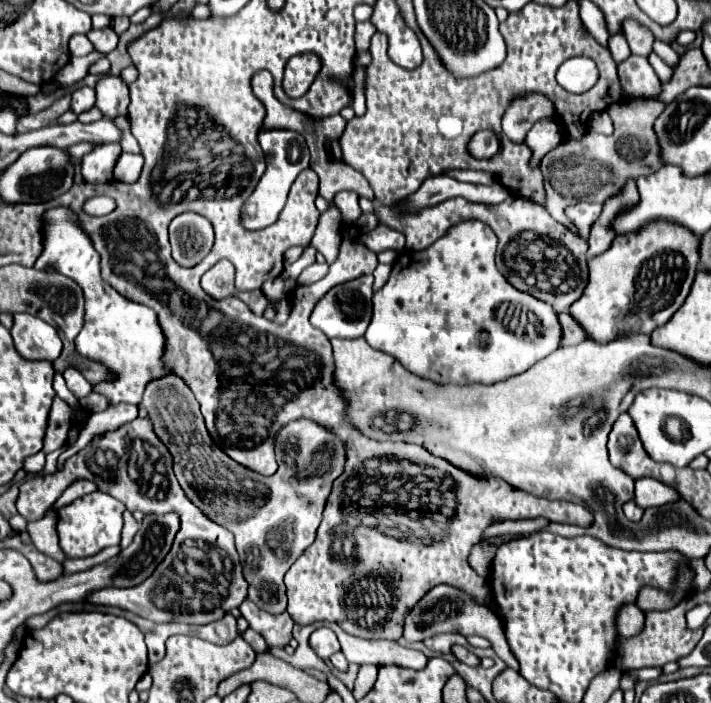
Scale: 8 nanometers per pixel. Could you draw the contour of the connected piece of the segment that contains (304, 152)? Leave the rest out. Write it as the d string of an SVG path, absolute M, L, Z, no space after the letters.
M270 129L270 131L260 131L258 135L258 143L264 151L264 159L266 159L266 171L262 175L262 179L258 181L254 193L246 199L244 207L242 207L242 225L246 229L262 229L268 227L272 221L278 219L280 211L284 209L290 185L294 183L296 175L308 167L308 147L306 141L300 133L296 131L288 131L288 129Z

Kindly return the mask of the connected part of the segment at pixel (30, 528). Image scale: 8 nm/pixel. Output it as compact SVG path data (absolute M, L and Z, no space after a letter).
M48 511L46 517L28 523L28 525L26 525L26 531L28 531L28 535L32 537L32 543L34 543L34 547L36 547L40 553L44 553L44 555L48 555L48 557L52 557L52 559L56 559L56 561L60 561L60 563L66 559L64 551L62 551L60 545L58 545L56 513Z

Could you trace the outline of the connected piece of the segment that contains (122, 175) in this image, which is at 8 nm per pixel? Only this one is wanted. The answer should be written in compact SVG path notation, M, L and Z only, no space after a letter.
M122 153L114 167L114 177L124 183L136 183L136 179L140 177L140 171L142 171L142 163L144 163L142 155Z

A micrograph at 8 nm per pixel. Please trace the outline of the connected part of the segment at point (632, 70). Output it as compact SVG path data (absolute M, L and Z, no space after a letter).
M630 55L618 65L618 77L624 89L624 101L658 99L660 95L662 83L646 57Z

